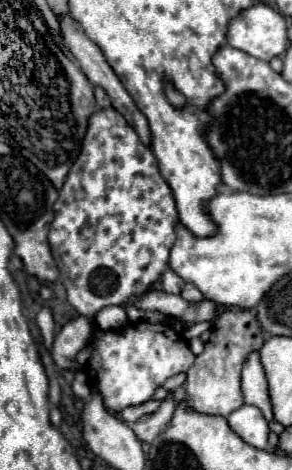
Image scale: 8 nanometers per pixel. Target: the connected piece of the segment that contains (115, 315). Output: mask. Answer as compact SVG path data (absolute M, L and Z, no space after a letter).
M108 306L108 308L102 308L98 314L96 314L96 326L102 328L102 330L112 330L112 328L120 328L120 326L126 326L130 320L124 312L122 306Z

